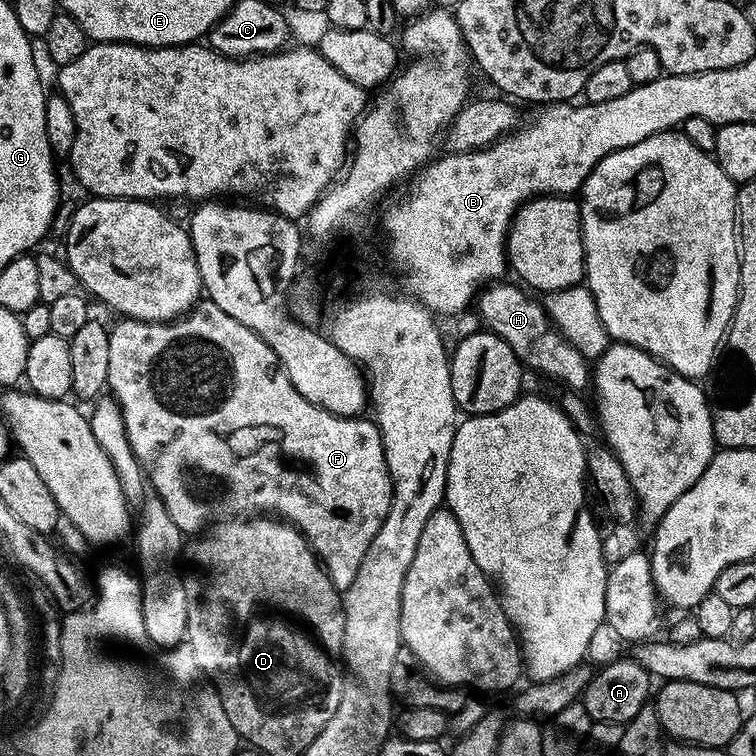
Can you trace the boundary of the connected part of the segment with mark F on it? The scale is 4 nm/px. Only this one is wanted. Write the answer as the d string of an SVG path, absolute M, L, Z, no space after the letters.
M204 298L197 302L190 311L185 312L183 316L167 322L149 322L146 320L130 320L127 318L117 319L116 325L108 328L108 337L110 338L110 374L108 375L107 391L110 393L115 405L120 409L122 414L122 422L126 438L130 440L130 446L134 450L134 454L138 458L138 462L145 470L147 479L154 487L155 495L159 496L160 501L170 510L170 516L174 518L174 522L178 522L178 526L186 534L203 533L212 527L213 524L219 524L226 520L234 520L237 518L283 518L287 523L293 524L295 528L300 529L308 540L309 544L316 551L316 555L320 558L320 563L328 571L328 577L331 578L333 586L337 590L347 590L348 587L358 578L358 566L362 566L362 558L366 558L366 550L370 550L370 542L374 542L374 534L378 534L378 530L382 526L382 522L386 518L386 514L390 510L390 502L392 501L392 479L390 478L390 470L386 466L386 454L382 446L382 438L380 432L376 429L375 423L371 419L357 418L355 416L335 416L326 410L322 410L318 406L314 406L314 402L306 402L306 398L302 398L302 394L298 394L298 390L294 390L294 386L290 382L290 378L286 374L286 370L280 368L278 358L274 354L274 350L270 350L270 346L266 346L266 342L262 342L262 338L258 334L254 334L254 330L250 330L246 326L242 326L242 322L237 322L235 318L230 318L230 314L226 314L226 310L220 309L213 300Z

